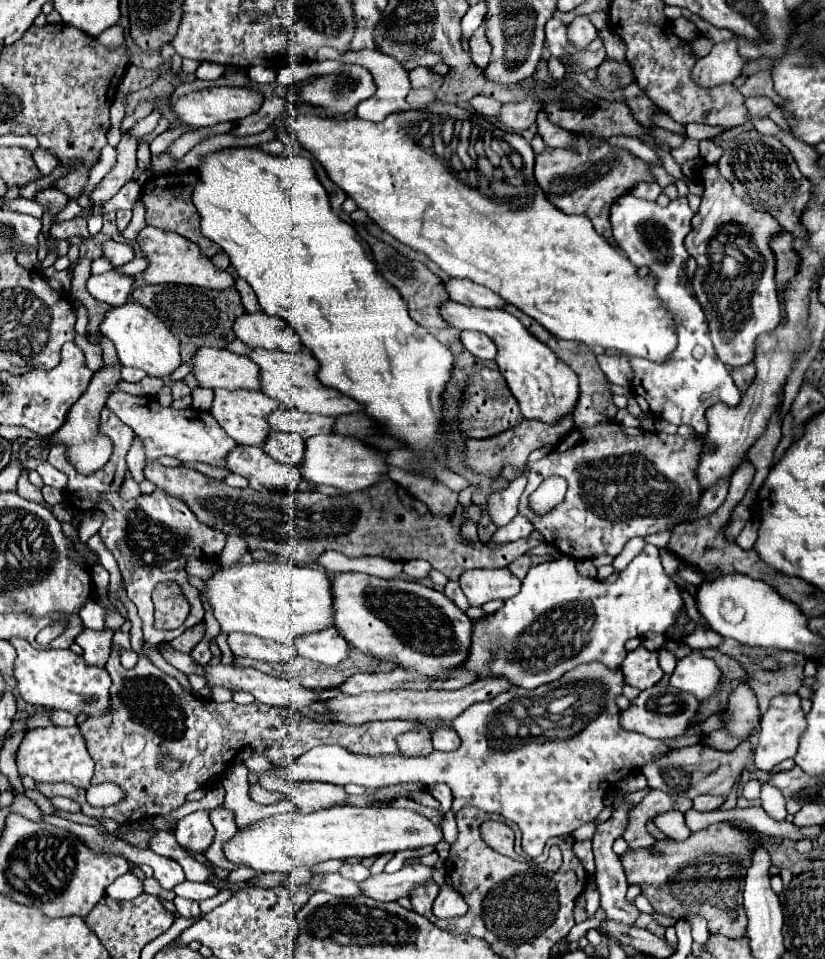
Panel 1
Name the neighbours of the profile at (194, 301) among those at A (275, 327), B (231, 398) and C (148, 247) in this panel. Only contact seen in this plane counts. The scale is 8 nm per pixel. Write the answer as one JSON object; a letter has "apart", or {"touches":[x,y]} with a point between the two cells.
{"A":{"touches":[233,325]},"B":"apart","C":{"touches":[191,284]}}

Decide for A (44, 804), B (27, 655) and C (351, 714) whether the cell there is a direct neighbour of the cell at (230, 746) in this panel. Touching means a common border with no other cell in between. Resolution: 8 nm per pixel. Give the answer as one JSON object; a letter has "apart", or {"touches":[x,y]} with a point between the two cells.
{"A":{"touches":[42,794]},"B":{"touches":[108,695]},"C":{"touches":[387,719]}}

